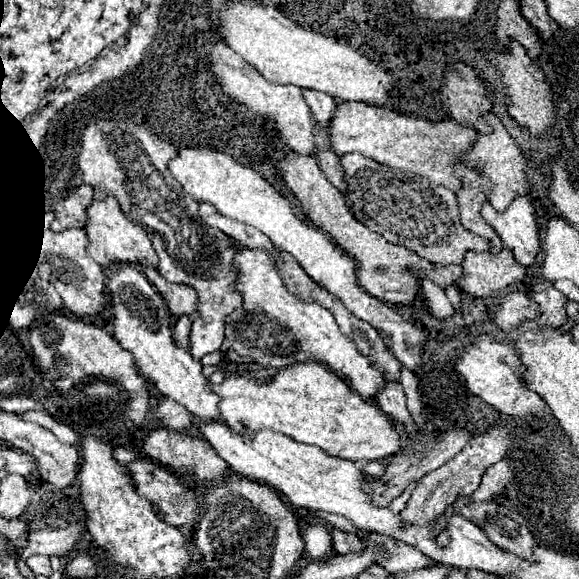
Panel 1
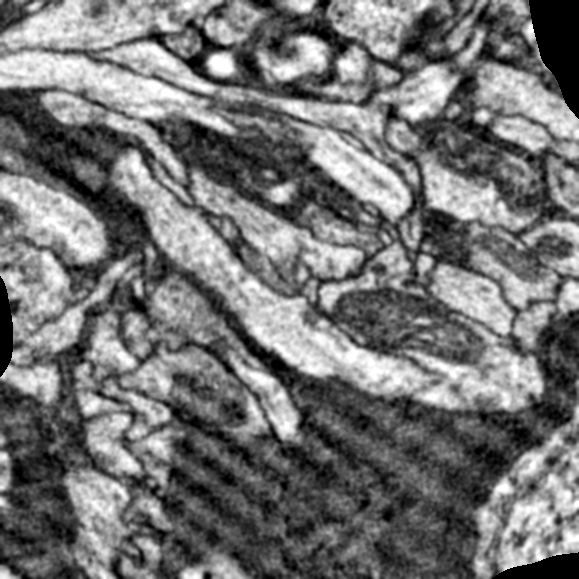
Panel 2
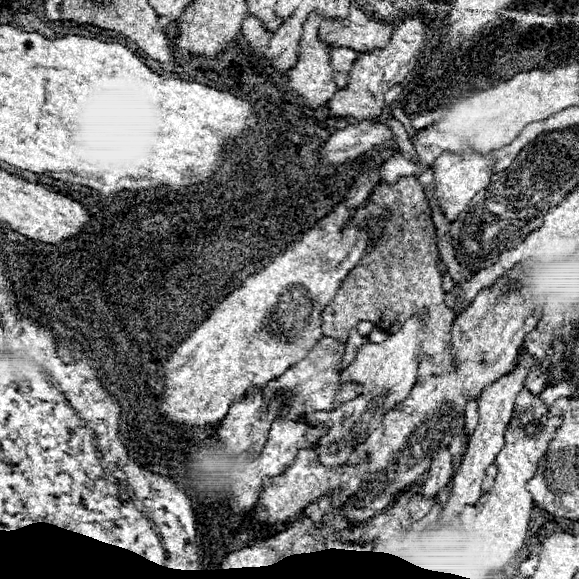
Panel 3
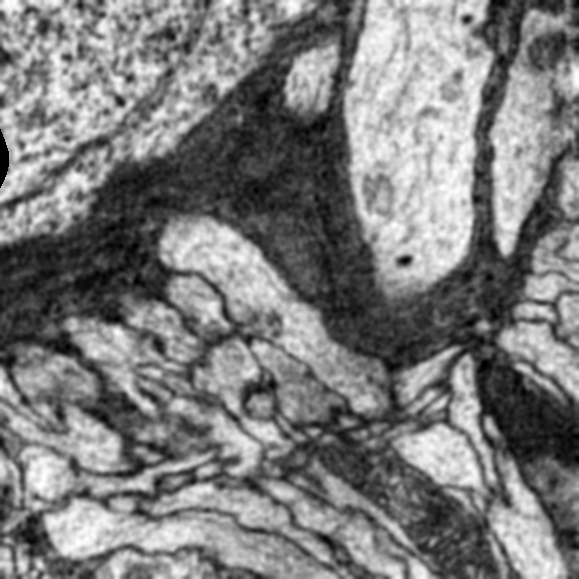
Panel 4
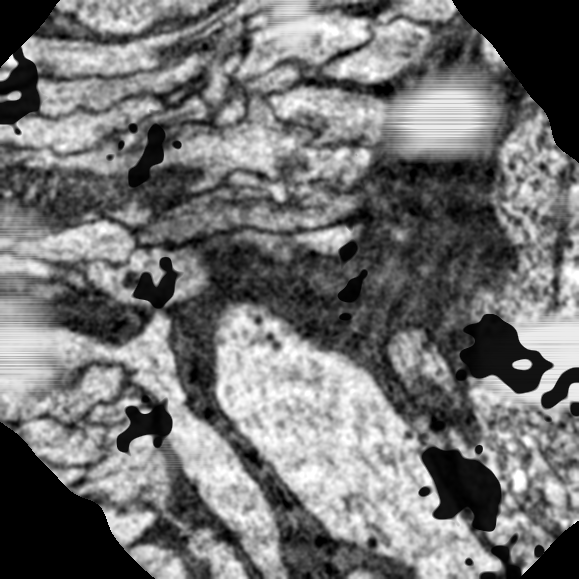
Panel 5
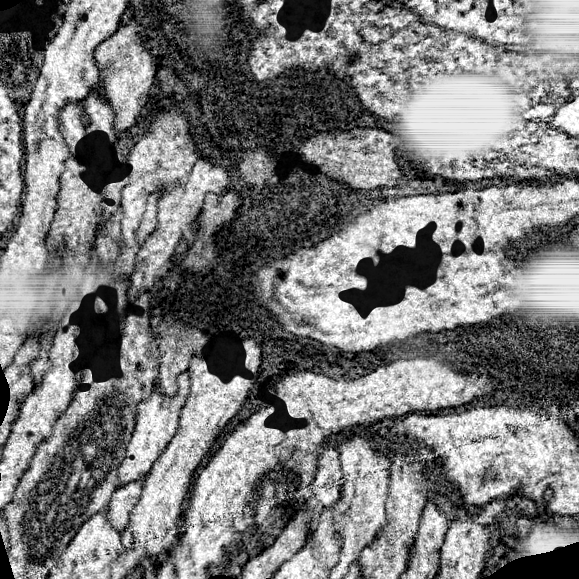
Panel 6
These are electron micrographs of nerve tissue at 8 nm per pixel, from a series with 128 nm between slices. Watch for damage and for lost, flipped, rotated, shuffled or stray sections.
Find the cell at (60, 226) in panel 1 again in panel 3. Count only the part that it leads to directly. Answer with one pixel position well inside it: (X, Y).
(245, 429)

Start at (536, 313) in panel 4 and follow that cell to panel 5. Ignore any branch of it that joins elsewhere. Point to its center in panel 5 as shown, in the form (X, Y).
(105, 414)

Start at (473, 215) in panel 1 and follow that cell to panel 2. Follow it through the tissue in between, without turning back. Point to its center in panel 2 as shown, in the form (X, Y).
(149, 414)

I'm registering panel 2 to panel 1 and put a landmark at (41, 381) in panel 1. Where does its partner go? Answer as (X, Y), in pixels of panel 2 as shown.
(539, 174)

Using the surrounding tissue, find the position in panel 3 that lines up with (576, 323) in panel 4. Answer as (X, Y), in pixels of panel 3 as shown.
(373, 14)

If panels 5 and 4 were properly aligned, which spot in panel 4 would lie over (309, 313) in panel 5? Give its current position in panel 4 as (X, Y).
(326, 286)

